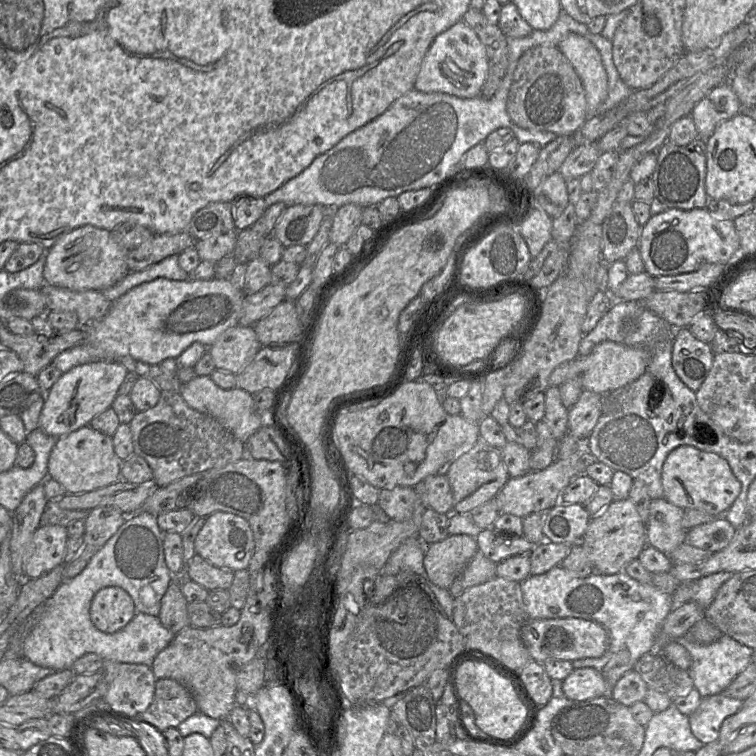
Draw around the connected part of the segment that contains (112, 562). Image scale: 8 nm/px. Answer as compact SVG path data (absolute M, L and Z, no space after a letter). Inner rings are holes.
M138 511L127 515L125 522L104 546L94 553L85 568L72 579L64 580L52 596L44 602L37 621L24 636L22 656L38 666L57 671L70 669L77 659L88 653L97 654L104 661L145 664L151 667L155 657L168 646L176 635L165 628L158 617L162 597L175 577L165 563L164 533L158 526L156 515L152 513ZM108 586L118 586L127 591L137 610L129 623L114 633L98 630L93 625L89 614L93 596L101 588Z

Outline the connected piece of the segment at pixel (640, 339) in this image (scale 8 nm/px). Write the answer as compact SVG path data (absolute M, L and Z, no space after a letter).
M615 300L610 310L599 320L596 327L588 334L583 335L579 344L579 356L589 355L594 347L604 341L613 341L627 346L641 346L649 337L656 335L665 321L652 313L643 302L632 300Z

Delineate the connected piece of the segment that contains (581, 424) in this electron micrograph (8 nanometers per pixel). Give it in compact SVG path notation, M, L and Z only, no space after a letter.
M583 390L577 402L568 410L567 431L579 440L587 440L602 414L602 395Z

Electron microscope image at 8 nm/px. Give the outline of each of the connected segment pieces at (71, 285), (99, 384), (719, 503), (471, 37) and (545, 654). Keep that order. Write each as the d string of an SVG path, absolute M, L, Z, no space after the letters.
M84 225L63 235L47 249L43 270L45 284L72 291L103 290L115 285L128 273L126 248L119 245L111 231L93 225Z
M97 361L73 367L63 373L46 392L38 428L59 438L88 426L94 417L111 407L127 372L128 370L117 361Z
M680 445L666 457L661 471L663 498L682 509L702 510L721 517L741 491L741 484L728 462L713 452L702 451L689 445Z
M462 20L433 40L421 62L414 89L424 93L438 92L471 99L481 94L487 72L486 48L475 31Z
M582 618L529 619L521 630L522 640L532 658L539 663L548 659L573 662L584 658L599 658L609 646L609 637L603 626Z

